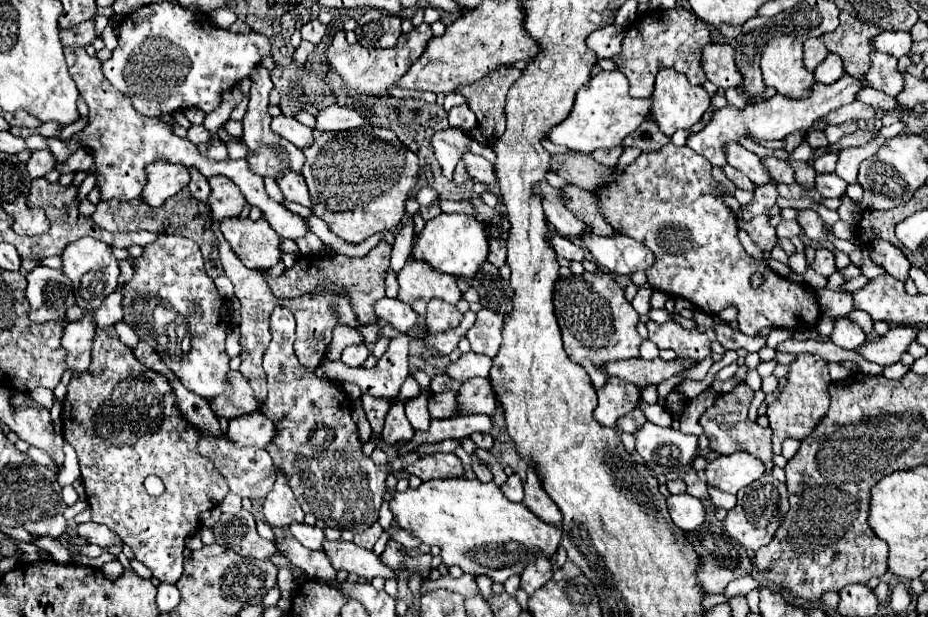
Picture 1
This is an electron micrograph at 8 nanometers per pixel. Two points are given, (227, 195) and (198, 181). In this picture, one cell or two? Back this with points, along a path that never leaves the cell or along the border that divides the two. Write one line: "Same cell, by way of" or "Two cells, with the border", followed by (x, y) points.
Two cells, with the border (206, 202), (210, 195), (210, 187), (207, 178)

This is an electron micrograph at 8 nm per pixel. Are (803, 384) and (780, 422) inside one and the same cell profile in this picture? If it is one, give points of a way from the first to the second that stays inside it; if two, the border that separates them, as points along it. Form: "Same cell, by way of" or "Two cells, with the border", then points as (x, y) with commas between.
Same cell, by way of (796, 402)

